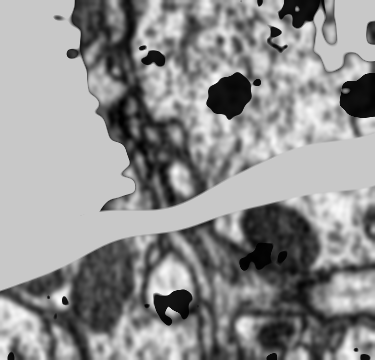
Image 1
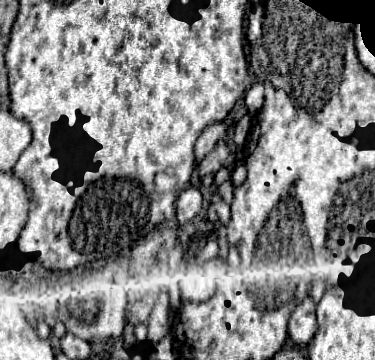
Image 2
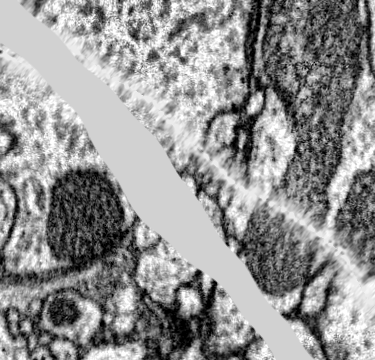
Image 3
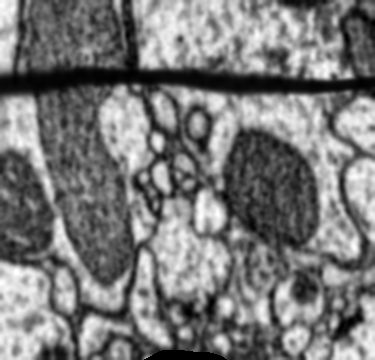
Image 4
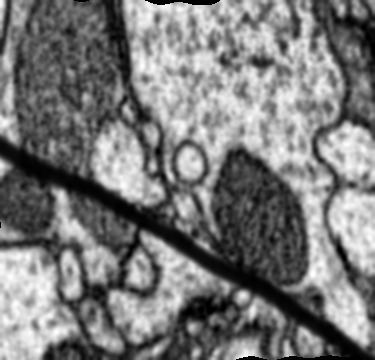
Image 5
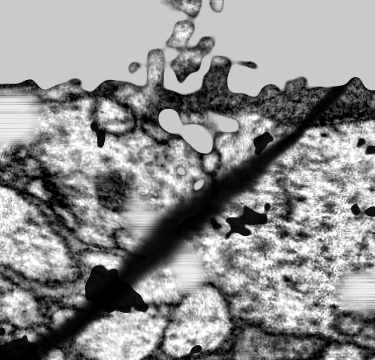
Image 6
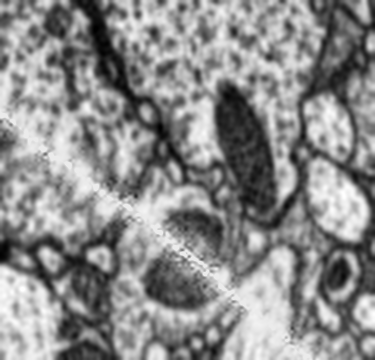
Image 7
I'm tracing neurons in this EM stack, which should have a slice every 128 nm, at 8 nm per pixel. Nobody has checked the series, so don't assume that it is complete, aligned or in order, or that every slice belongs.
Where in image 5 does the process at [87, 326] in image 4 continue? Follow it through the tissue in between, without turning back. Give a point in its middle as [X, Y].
[196, 274]

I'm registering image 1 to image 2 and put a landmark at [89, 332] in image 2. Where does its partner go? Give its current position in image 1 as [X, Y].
[282, 348]

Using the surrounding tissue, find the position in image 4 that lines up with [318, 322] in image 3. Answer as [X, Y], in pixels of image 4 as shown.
[62, 327]

